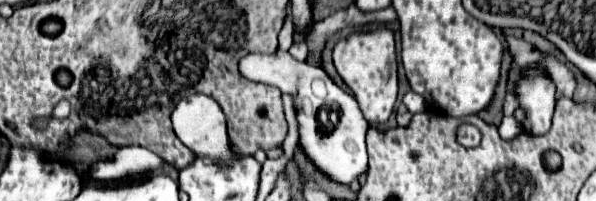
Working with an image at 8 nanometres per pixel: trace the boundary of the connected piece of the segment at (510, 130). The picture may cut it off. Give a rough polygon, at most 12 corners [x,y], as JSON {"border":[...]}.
{"border":[[504,117],[498,129],[504,139],[522,131],[514,117]]}

